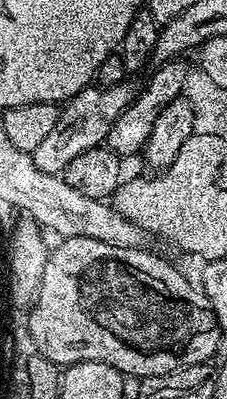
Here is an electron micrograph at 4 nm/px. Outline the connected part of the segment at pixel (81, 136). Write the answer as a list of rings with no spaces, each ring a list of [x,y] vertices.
[[[90,84],[79,91],[74,98],[58,109],[55,128],[51,128],[51,133],[31,151],[35,168],[39,168],[39,172],[61,174],[67,168],[67,164],[75,160],[75,156],[87,152],[87,148],[102,145],[108,139],[115,120],[119,120],[122,112],[133,103],[134,97],[135,90],[132,90],[129,84]]]

